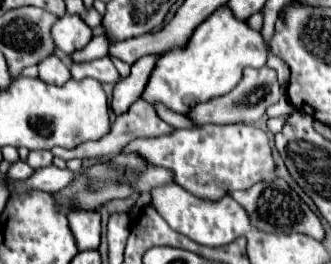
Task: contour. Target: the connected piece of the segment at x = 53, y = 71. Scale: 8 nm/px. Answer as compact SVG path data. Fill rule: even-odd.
M48 56L44 62L38 64L40 68L40 78L46 82L46 84L56 84L56 86L62 86L70 80L70 70L68 66L58 60L56 56Z

